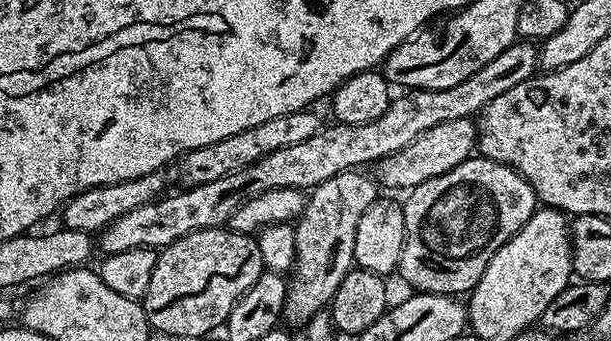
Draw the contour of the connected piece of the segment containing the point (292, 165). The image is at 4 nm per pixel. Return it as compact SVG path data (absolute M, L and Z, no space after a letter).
M524 40L512 42L506 50L499 52L499 56L495 56L495 60L491 60L491 64L483 64L483 68L475 72L475 76L467 76L467 80L460 84L442 90L419 90L410 93L410 98L394 97L387 112L383 112L379 120L371 120L367 124L334 121L333 126L326 125L315 132L311 140L303 140L303 144L291 144L291 148L279 148L279 152L271 152L255 164L231 176L223 176L223 180L211 180L211 184L181 188L178 194L169 192L156 202L137 206L132 212L123 212L119 220L100 231L100 253L107 255L127 252L131 248L160 251L196 230L224 227L229 217L247 200L271 188L295 188L308 192L323 184L323 180L331 180L331 176L339 176L348 170L372 167L381 158L407 148L411 140L423 136L423 132L427 132L427 128L435 128L435 124L447 124L447 120L463 120L480 115L485 106L495 100L495 96L503 96L507 88L515 88L515 84L534 77L538 70L538 47Z

